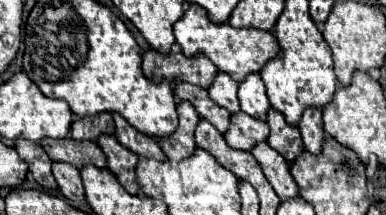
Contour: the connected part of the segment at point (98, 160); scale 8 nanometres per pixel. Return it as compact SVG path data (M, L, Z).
M43 139L41 147L51 157L51 161L63 161L75 165L77 169L83 169L85 165L95 165L99 169L107 167L107 159L97 143L79 143L73 139Z

